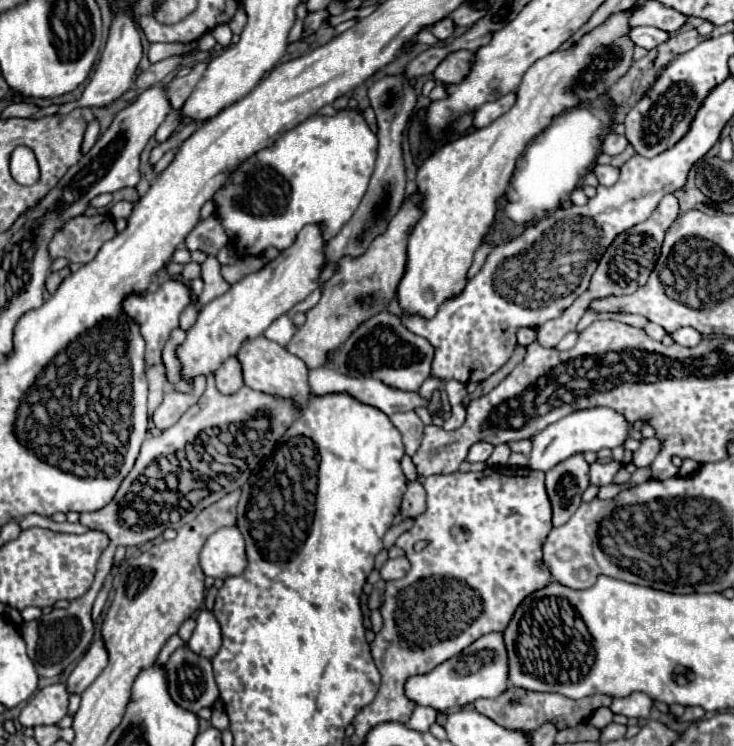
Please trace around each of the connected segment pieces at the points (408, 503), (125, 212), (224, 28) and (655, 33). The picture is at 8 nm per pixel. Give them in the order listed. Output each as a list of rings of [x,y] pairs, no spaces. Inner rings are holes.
[[[408,484],[408,490],[404,494],[404,500],[402,500],[402,506],[400,506],[400,514],[406,518],[406,516],[420,516],[424,512],[424,506],[426,506],[426,494],[424,494],[424,488],[412,488],[412,484]]]
[[[122,200],[122,202],[116,202],[116,204],[110,208],[110,214],[112,214],[114,218],[128,218],[130,212],[132,212],[132,208],[134,208],[132,202]]]
[[[220,24],[212,30],[212,36],[216,38],[216,42],[222,46],[222,48],[228,48],[230,42],[232,42],[232,30],[228,24]]]
[[[636,26],[630,30],[630,38],[636,46],[652,50],[652,48],[660,46],[662,42],[666,42],[670,38],[670,34],[666,30],[654,28],[654,26]]]

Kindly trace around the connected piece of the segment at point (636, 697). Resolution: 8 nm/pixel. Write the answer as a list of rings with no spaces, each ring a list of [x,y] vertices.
[[[632,692],[624,698],[612,698],[610,710],[614,714],[624,714],[628,718],[646,718],[652,708],[652,698],[644,692]]]

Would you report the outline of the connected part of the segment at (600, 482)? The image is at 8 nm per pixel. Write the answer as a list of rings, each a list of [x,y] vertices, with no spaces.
[[[610,462],[610,464],[590,464],[590,484],[592,486],[606,486],[610,484],[610,478],[620,470],[618,462]]]

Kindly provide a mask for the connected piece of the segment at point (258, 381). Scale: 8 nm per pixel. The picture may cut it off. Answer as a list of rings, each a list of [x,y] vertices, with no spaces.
[[[258,336],[246,340],[240,350],[238,350],[238,360],[242,362],[244,370],[244,382],[258,392],[278,396],[278,398],[288,398],[294,402],[296,410],[304,410],[310,398],[310,384],[308,384],[308,366],[294,354],[290,354],[284,346]]]

